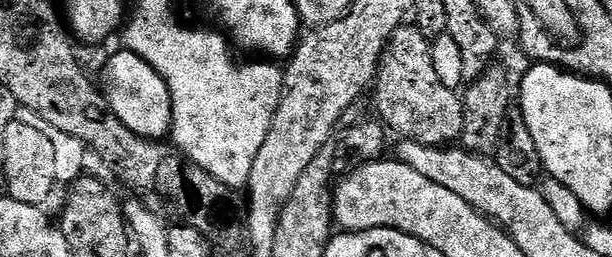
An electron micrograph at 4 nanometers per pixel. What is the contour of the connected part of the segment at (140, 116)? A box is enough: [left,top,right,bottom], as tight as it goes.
[105,54,175,142]

